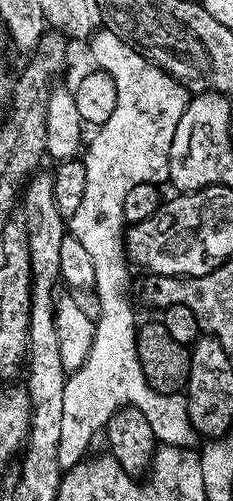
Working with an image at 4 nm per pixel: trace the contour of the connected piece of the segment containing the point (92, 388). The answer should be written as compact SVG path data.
M98 30L88 41L87 47L93 55L98 69L107 74L115 82L115 90L119 90L119 98L115 101L115 110L107 122L103 122L96 129L97 136L86 145L83 152L82 164L85 167L86 189L79 209L68 221L67 228L83 245L83 250L91 253L91 263L95 266L95 293L97 304L101 307L101 317L95 320L95 334L91 342L91 350L83 362L83 366L72 369L68 373L63 386L63 415L61 433L59 433L59 466L62 470L74 468L90 453L89 443L98 439L99 433L109 423L119 408L130 407L143 410L147 422L151 422L151 430L155 430L158 445L179 446L180 448L196 449L199 437L195 426L191 426L189 413L189 397L181 392L163 394L155 390L147 382L141 369L139 354L137 353L137 329L139 319L129 305L129 296L125 291L129 288L130 261L124 244L126 229L123 214L123 198L127 198L127 190L131 186L140 184L164 185L169 179L169 155L171 154L171 138L175 138L175 130L179 127L179 118L183 118L183 110L191 99L186 85L180 83L174 76L168 76L162 68L142 56L137 49L131 47L126 40L120 40L114 32Z

